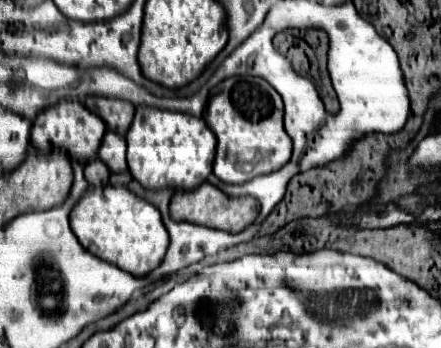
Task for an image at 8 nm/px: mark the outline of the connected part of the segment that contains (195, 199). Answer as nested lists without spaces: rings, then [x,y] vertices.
[[[203,183],[203,185],[199,185],[199,189],[195,189],[191,193],[175,193],[171,199],[171,205],[169,205],[169,213],[175,221],[189,221],[189,223],[205,225],[205,227],[223,229],[229,233],[243,231],[259,215],[257,201],[253,197],[229,197],[211,183]]]

